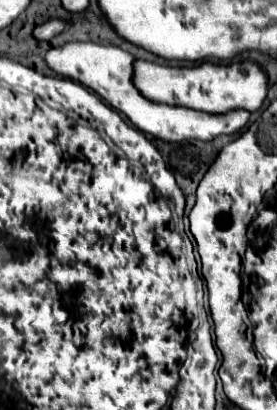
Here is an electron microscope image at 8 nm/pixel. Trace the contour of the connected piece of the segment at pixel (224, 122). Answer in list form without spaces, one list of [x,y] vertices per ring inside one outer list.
[[[66,43],[62,47],[52,47],[44,55],[46,65],[62,75],[68,77],[96,95],[100,95],[108,105],[124,113],[134,127],[138,127],[144,133],[154,135],[156,139],[168,141],[168,143],[178,143],[178,141],[188,141],[188,139],[198,139],[198,141],[212,141],[218,135],[232,135],[238,133],[246,121],[248,113],[234,111],[226,115],[210,115],[210,113],[198,113],[194,109],[182,109],[182,107],[170,107],[170,105],[154,105],[140,97],[138,89],[132,85],[132,63],[134,57],[126,51],[122,51],[116,45],[98,45],[98,43]]]

